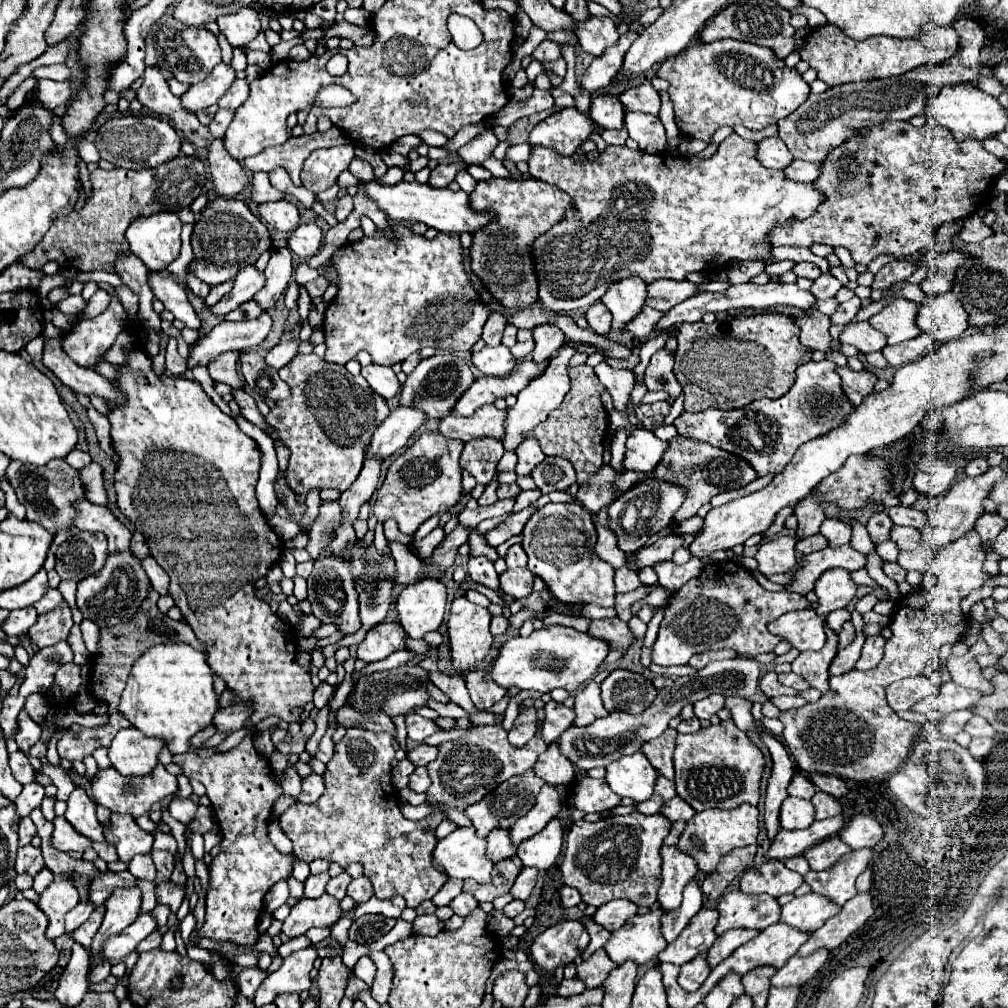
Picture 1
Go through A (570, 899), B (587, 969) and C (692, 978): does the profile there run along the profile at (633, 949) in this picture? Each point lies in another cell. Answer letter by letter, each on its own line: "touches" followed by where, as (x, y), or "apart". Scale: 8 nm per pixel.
A: apart
B: touches (608, 956)
C: apart

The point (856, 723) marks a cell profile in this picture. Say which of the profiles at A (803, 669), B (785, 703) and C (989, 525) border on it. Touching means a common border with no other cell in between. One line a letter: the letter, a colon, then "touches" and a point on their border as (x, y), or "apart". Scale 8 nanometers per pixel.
A: touches (827, 684)
B: touches (793, 708)
C: touches (978, 534)

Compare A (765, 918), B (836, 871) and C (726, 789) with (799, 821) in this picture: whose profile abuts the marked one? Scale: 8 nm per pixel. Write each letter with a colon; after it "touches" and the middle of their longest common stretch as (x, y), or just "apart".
A: apart
B: apart
C: apart

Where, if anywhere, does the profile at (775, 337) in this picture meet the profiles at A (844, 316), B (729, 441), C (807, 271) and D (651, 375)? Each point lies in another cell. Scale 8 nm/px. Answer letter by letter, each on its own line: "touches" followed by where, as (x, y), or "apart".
A: apart
B: touches (755, 399)
C: apart
D: touches (675, 377)

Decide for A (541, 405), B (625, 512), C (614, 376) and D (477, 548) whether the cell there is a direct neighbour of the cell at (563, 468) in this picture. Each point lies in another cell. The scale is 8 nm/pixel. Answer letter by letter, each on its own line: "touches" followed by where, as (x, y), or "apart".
A: apart
B: apart
C: apart
D: apart

